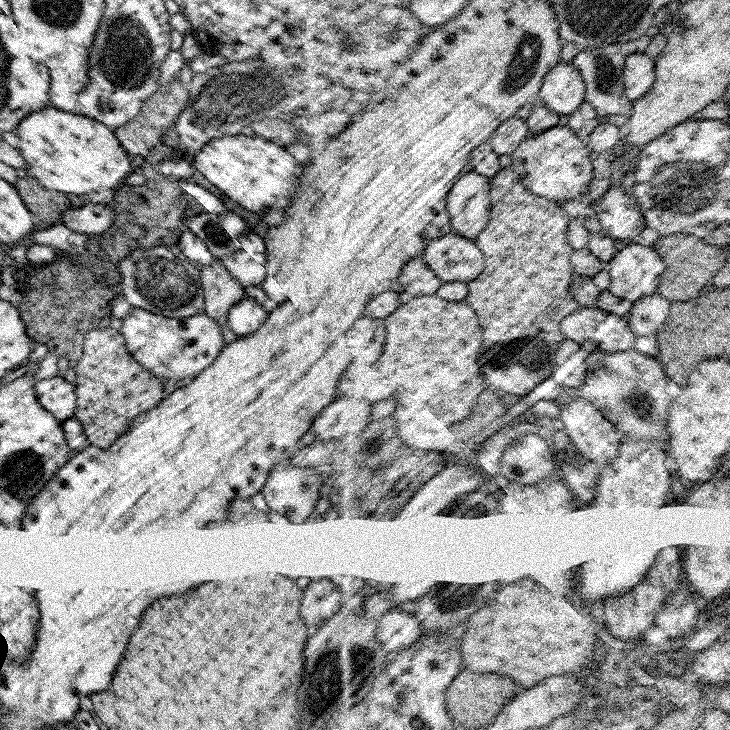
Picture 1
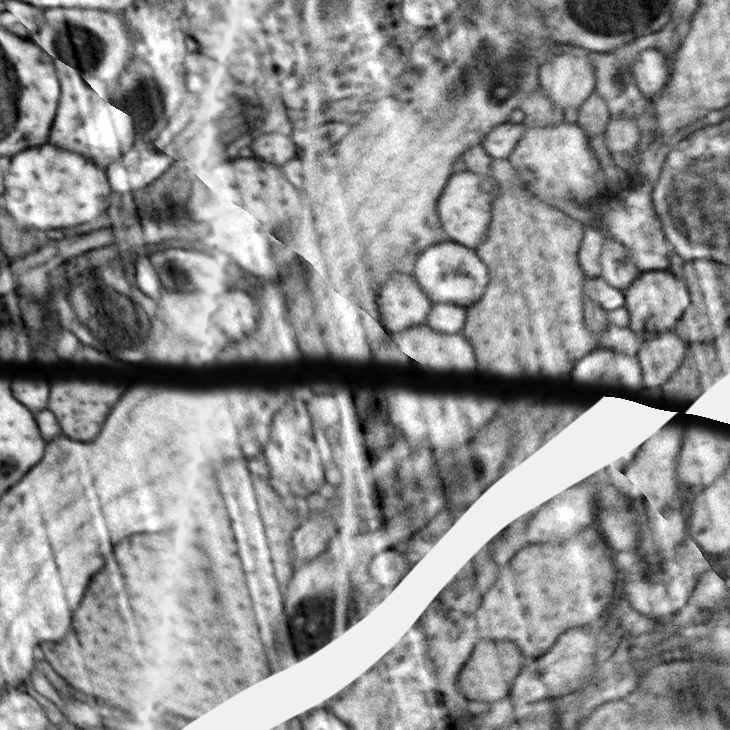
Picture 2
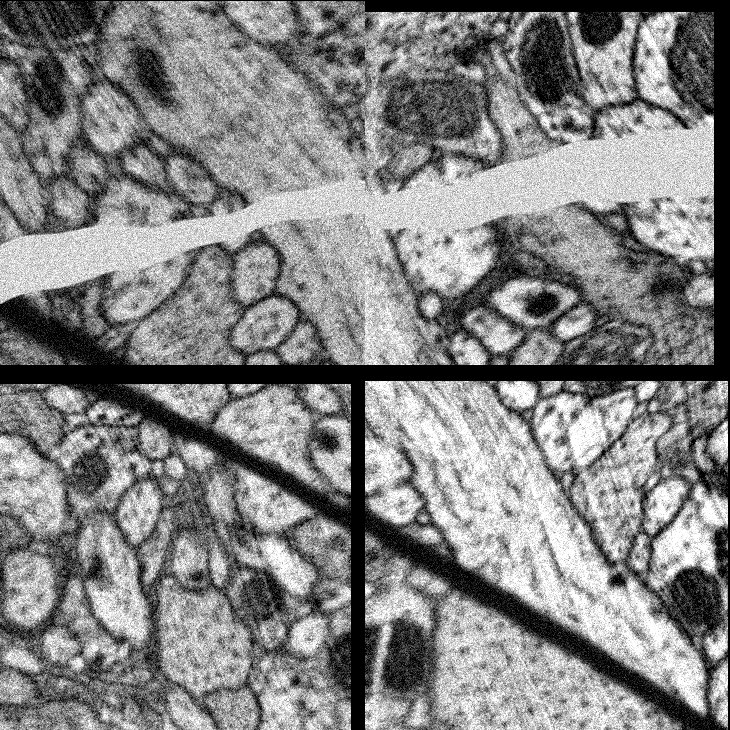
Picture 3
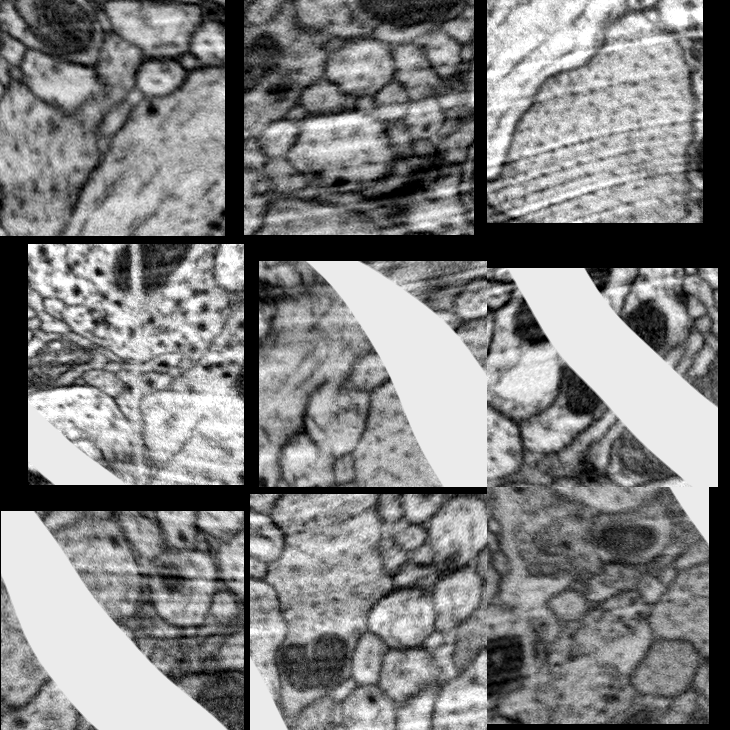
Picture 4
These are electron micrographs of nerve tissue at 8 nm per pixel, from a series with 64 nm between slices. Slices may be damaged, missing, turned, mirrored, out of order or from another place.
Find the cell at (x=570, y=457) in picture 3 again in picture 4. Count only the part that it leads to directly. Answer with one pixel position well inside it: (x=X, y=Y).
(x=67, y=85)

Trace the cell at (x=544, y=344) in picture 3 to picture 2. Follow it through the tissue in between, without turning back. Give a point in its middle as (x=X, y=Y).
(x=168, y=352)

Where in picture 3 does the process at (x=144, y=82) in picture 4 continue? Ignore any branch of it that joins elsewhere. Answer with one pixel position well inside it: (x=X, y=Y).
(x=515, y=392)

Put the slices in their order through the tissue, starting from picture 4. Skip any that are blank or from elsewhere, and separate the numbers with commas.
4, 2, 1, 3

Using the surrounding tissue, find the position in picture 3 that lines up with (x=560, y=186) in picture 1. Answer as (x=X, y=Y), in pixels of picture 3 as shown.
(x=142, y=297)

